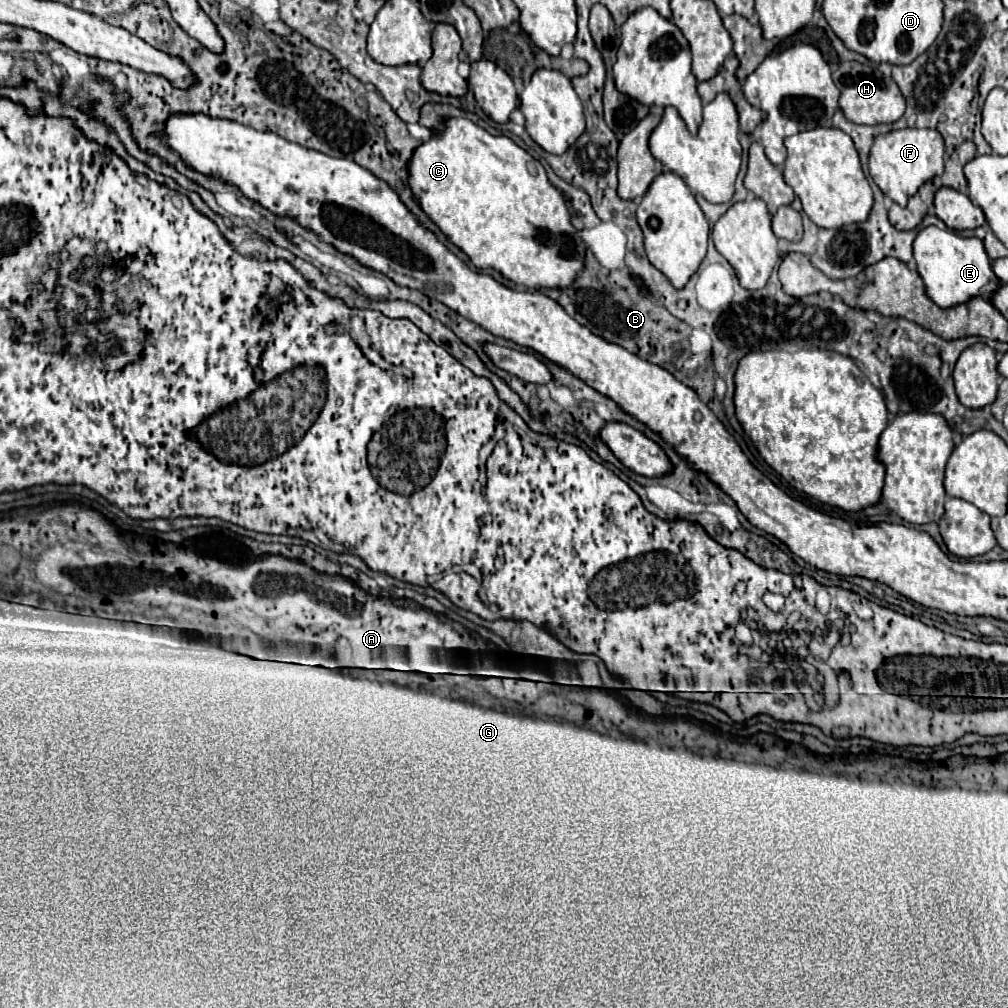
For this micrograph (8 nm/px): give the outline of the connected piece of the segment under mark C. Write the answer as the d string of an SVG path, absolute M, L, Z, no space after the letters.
M448 119L446 129L436 131L430 141L422 143L410 161L410 189L420 201L424 213L458 245L478 269L494 269L508 281L530 289L568 289L576 273L586 265L586 251L578 229L572 225L572 213L564 193L550 185L544 167L520 149L512 139L494 137L468 119Z

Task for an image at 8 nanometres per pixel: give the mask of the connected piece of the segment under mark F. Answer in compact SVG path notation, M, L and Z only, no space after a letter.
M894 129L874 139L870 149L870 175L884 195L900 207L918 191L922 183L944 171L944 139L936 129Z

